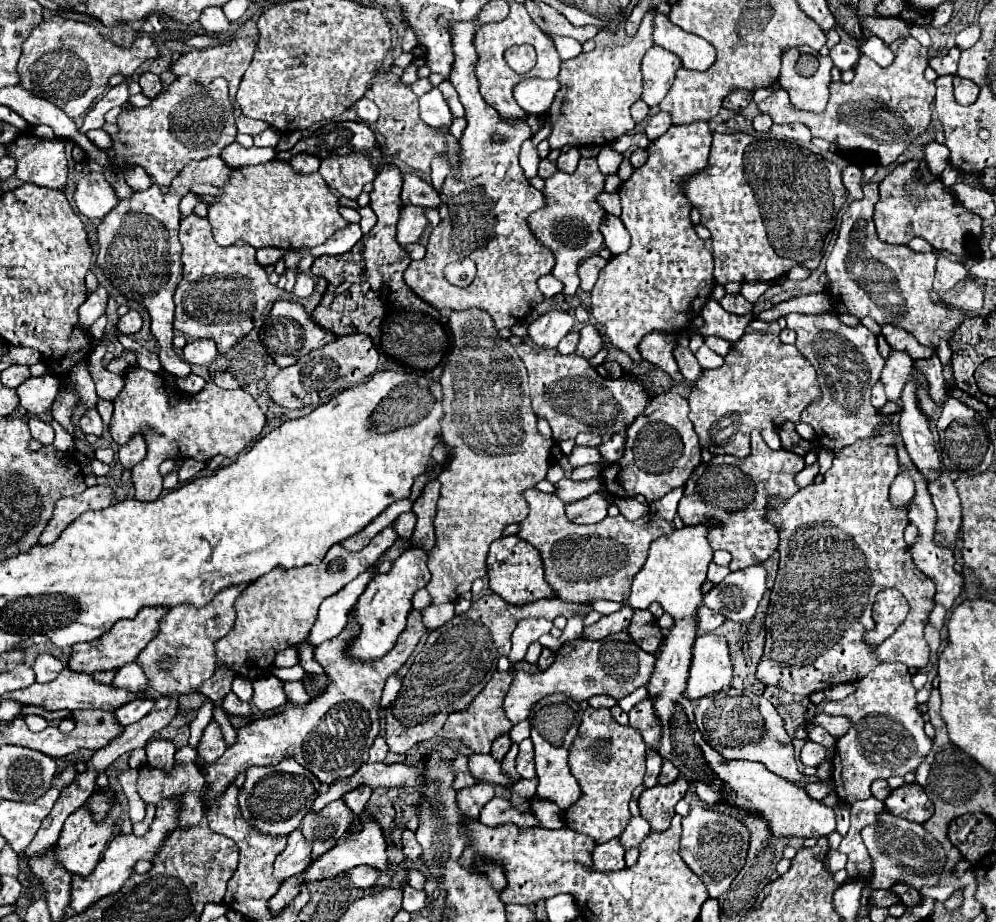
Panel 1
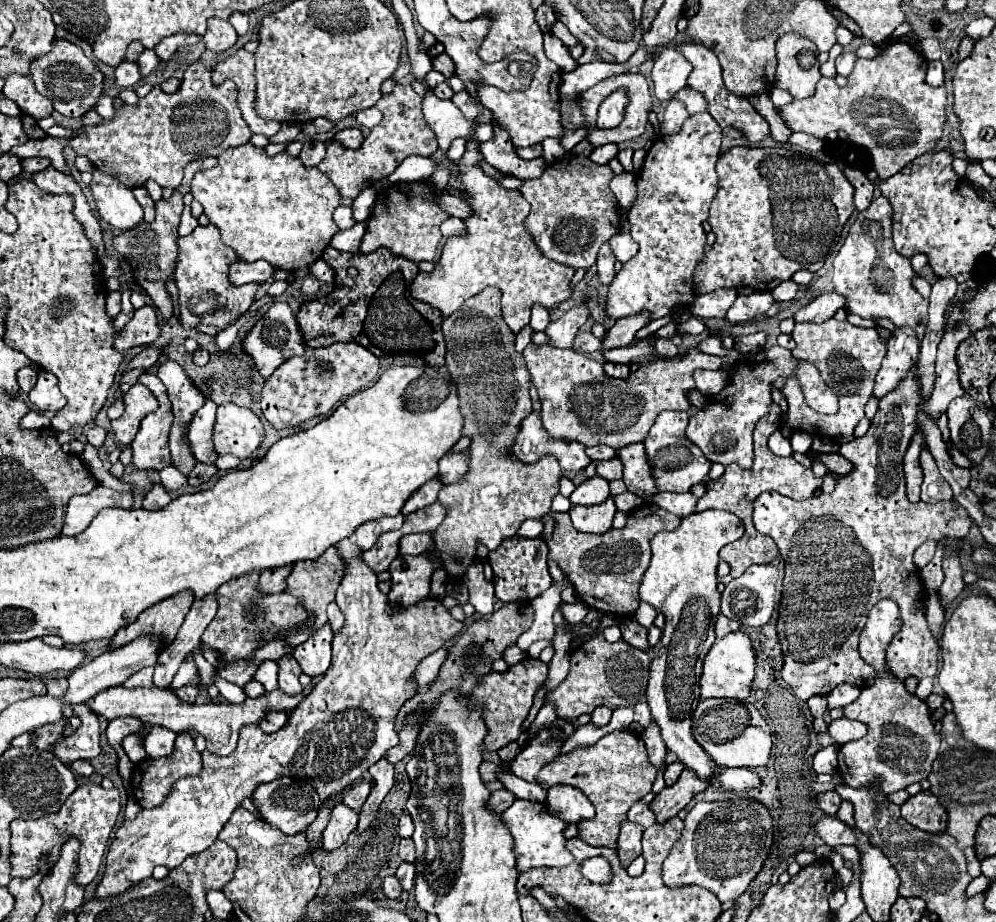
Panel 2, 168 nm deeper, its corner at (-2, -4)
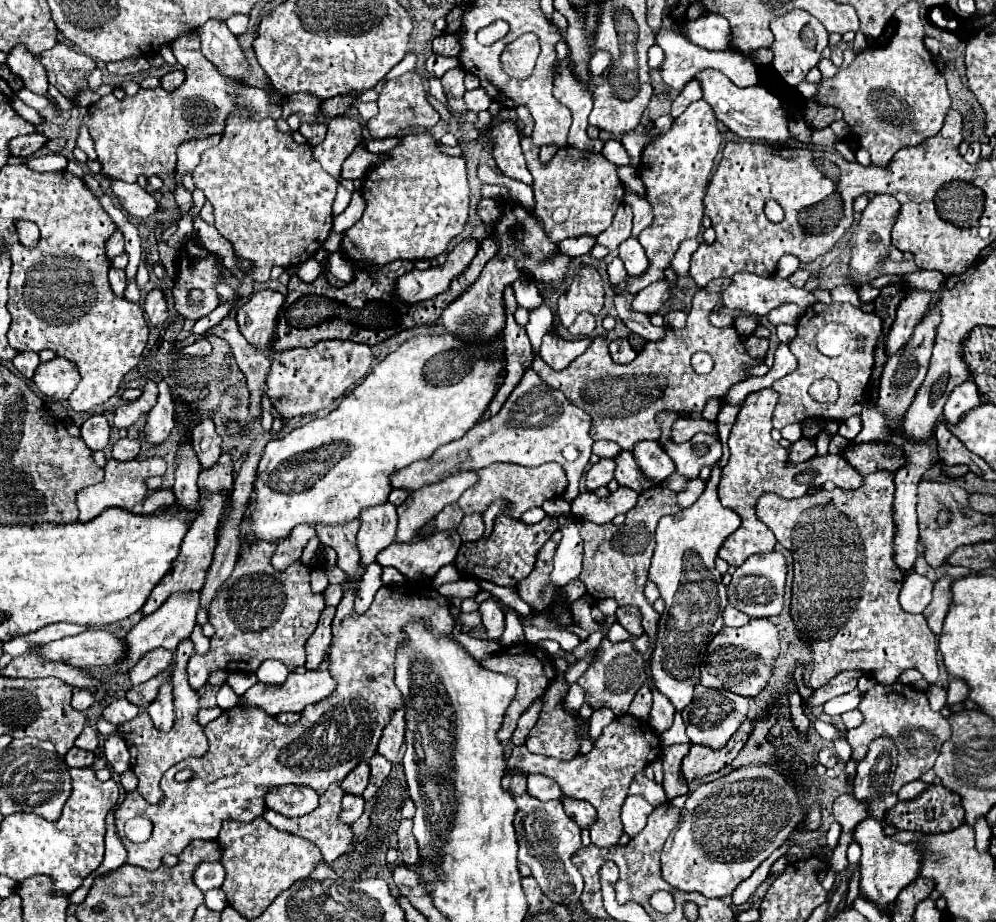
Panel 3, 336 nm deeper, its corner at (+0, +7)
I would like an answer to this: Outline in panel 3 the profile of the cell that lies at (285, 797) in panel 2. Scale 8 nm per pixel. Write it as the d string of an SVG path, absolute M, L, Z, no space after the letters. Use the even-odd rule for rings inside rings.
M276 786L266 794L266 806L288 818L304 816L318 806L318 794L308 786Z

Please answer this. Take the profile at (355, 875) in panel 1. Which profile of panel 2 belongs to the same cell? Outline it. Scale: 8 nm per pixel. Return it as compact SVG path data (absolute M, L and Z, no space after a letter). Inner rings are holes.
M386 877L386 879L384 879L384 893L386 893L386 897L398 899L402 891L404 891L404 889L402 889L402 885L400 885L400 881L398 881L396 877Z

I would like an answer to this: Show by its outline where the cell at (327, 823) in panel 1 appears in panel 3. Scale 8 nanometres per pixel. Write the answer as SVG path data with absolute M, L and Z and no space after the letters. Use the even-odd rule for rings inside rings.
M344 794L342 798L342 812L340 812L340 822L352 824L360 818L364 810L364 798L362 796L352 796L352 794Z

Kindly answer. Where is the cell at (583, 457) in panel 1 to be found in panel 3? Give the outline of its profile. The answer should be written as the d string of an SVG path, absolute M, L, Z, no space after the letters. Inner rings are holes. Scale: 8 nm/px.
M622 450L622 452L618 454L618 458L614 458L614 464L616 464L614 478L618 480L620 486L630 486L630 488L634 488L636 492L642 492L642 490L648 486L648 480L646 480L646 478L642 476L642 472L638 470L632 452Z

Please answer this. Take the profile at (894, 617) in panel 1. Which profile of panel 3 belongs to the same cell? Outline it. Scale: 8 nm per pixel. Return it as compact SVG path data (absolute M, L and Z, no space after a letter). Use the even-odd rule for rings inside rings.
M876 684L874 690L864 692L858 710L864 714L866 720L862 726L846 732L846 740L852 746L852 758L856 762L862 762L874 738L880 738L880 736L892 738L898 751L898 766L894 772L892 792L898 792L902 784L918 780L924 772L928 772L934 766L934 760L940 752L942 742L950 738L948 720L940 712L930 710L926 692L916 692L912 686Z

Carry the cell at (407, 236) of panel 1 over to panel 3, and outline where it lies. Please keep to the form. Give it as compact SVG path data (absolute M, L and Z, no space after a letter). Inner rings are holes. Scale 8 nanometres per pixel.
M426 132L406 134L402 144L388 152L388 158L376 164L364 178L362 196L366 198L366 210L360 222L356 222L350 230L344 232L342 252L348 254L350 262L356 266L376 264L384 266L392 260L420 260L420 258L436 258L446 252L450 240L462 232L468 220L468 180L466 180L466 164L464 158L454 158L442 154L436 148L436 140Z

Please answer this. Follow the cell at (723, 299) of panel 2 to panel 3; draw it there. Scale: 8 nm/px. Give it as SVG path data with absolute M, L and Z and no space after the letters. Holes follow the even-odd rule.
M706 288L696 290L686 328L668 328L662 340L646 342L630 364L614 364L608 354L608 344L602 338L594 338L592 346L564 370L550 368L540 356L534 358L532 368L548 386L562 390L570 404L590 414L592 440L612 440L620 444L622 450L632 450L640 440L658 440L660 428L654 422L656 412L702 412L710 398L724 398L732 384L746 378L742 374L744 364L760 364L746 354L742 338L732 326L716 328L708 322L710 312L718 306L718 294L722 292L708 292ZM694 352L708 352L712 356L714 370L710 374L704 376L694 372L690 366Z

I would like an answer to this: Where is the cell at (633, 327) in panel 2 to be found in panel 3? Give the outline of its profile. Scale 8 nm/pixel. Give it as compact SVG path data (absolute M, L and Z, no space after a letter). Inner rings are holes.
M666 280L664 282L654 282L648 288L640 290L632 298L630 306L632 306L634 312L644 312L644 314L652 316L652 314L656 314L664 306L664 302L670 298L670 294L672 294L670 292L670 284Z

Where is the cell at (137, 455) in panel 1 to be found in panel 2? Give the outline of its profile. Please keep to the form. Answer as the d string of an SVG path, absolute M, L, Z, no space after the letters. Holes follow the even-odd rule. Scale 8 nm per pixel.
M144 373L138 383L146 385L158 399L160 407L152 413L148 413L142 419L140 431L136 435L136 439L132 441L132 463L138 469L164 469L170 463L170 449L168 449L168 433L172 427L172 405L170 399L166 395L166 389L162 385L162 381L156 375Z

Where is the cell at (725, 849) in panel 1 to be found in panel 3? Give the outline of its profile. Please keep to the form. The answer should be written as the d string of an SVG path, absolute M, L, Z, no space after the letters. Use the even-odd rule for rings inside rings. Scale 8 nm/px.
M770 764L746 766L688 794L678 826L662 848L662 878L682 892L724 898L746 880L802 820L800 794Z

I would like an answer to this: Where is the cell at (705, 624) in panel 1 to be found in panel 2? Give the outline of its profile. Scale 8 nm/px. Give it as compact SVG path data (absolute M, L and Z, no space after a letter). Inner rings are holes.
M720 617L718 621L716 621L716 637L724 637L724 635L728 635L728 633L734 633L734 631L738 631L742 627L742 623L740 621L734 621L734 619L728 619L728 617Z

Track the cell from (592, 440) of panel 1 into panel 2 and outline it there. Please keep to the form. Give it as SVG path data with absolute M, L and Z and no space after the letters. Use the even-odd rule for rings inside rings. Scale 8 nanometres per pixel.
M604 445L586 449L586 453L588 453L588 457L590 457L592 461L608 461L608 459L614 459L614 457L618 455L616 449L612 449L612 447L604 447Z

